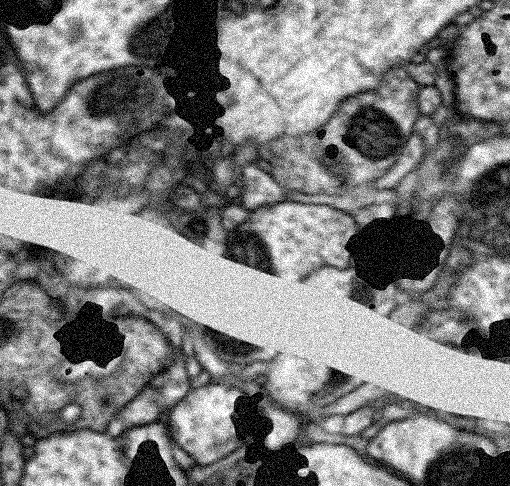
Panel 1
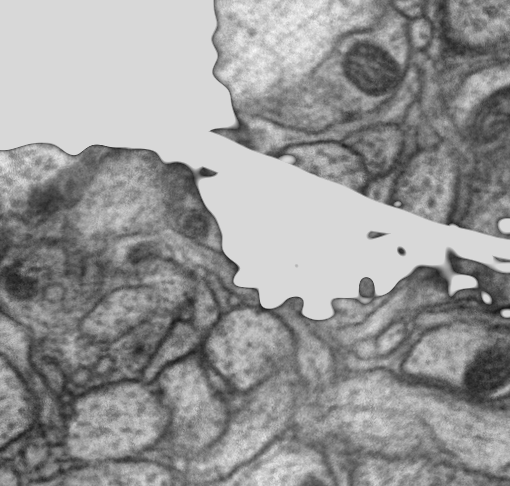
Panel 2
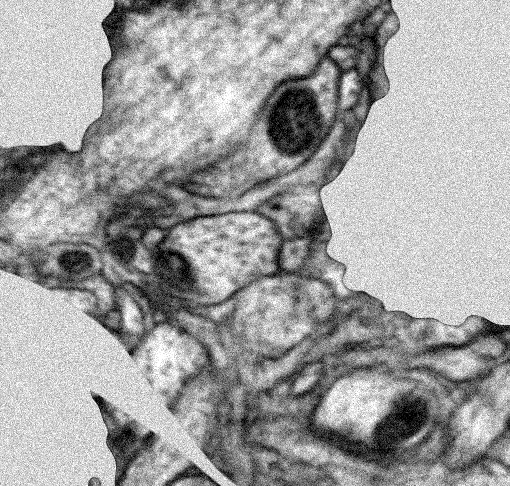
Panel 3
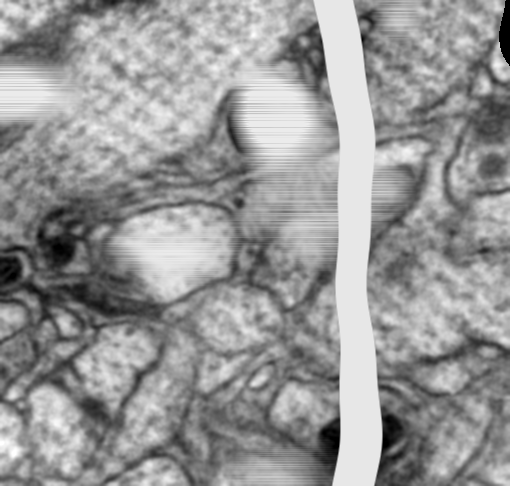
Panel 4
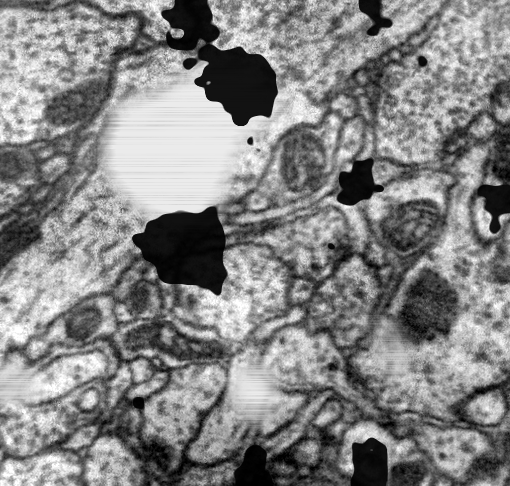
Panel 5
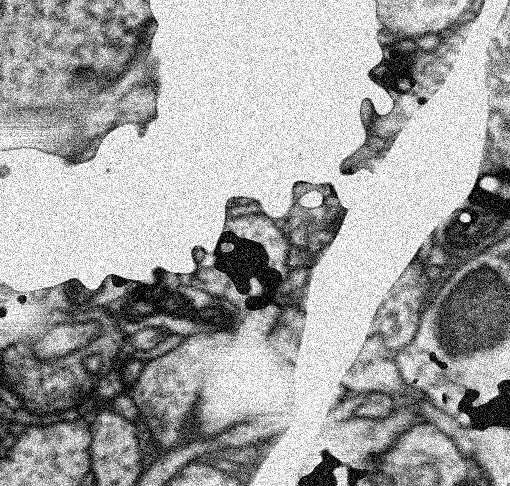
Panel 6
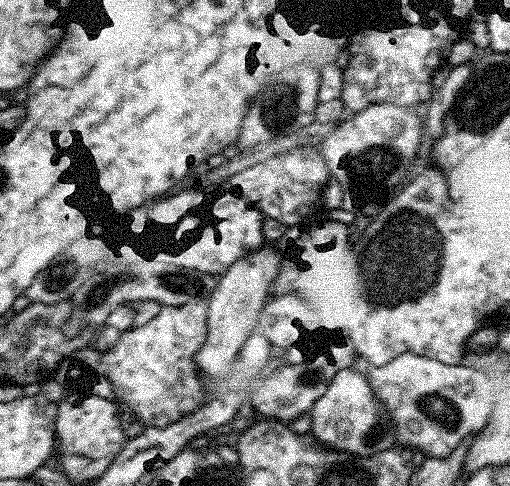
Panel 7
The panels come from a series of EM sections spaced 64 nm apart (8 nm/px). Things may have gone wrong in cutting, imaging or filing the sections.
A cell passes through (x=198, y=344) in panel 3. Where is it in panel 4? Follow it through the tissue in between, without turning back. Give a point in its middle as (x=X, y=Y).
(x=108, y=370)

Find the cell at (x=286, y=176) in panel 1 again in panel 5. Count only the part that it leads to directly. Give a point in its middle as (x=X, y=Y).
(x=303, y=160)

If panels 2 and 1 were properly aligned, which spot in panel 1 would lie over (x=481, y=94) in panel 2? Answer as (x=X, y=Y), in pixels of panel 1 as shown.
(x=482, y=165)

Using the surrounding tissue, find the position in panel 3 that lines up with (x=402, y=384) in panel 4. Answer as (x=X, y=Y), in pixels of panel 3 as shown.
(x=423, y=373)

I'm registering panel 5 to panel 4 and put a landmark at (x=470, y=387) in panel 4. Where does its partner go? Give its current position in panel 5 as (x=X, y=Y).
(x=503, y=417)

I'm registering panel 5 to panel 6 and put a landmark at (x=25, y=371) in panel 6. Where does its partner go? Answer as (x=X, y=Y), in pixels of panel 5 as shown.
(x=16, y=408)

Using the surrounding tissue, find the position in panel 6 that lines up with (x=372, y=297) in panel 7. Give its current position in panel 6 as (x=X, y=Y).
(x=446, y=353)

